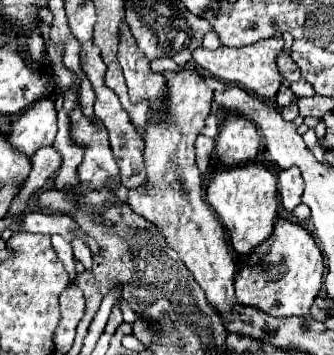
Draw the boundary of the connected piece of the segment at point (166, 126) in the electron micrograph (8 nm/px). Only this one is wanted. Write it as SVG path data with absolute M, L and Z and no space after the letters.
M180 69L180 71L166 71L164 73L166 81L168 81L168 99L166 99L166 121L150 121L148 129L144 131L144 163L146 163L146 171L148 171L148 183L144 185L144 189L130 189L130 207L134 213L146 217L148 221L152 221L152 225L156 225L166 243L176 249L176 253L180 255L182 263L188 267L188 271L194 275L196 283L204 289L208 305L212 305L212 309L216 309L226 321L234 321L240 319L244 323L250 323L250 319L246 315L242 315L240 311L236 311L234 307L240 305L236 301L234 295L234 273L236 273L236 265L234 259L228 251L228 243L226 243L226 233L222 229L222 225L218 223L212 207L202 199L202 179L194 161L194 141L200 133L200 129L204 127L206 117L210 115L210 107L212 107L212 89L206 87L204 77L196 71L196 69Z

